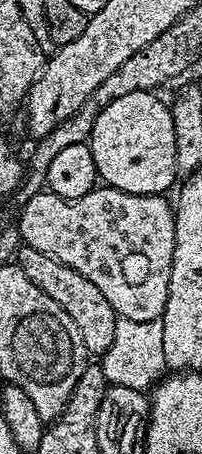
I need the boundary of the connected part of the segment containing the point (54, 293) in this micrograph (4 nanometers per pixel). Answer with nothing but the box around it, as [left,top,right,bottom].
[17,244,118,356]

